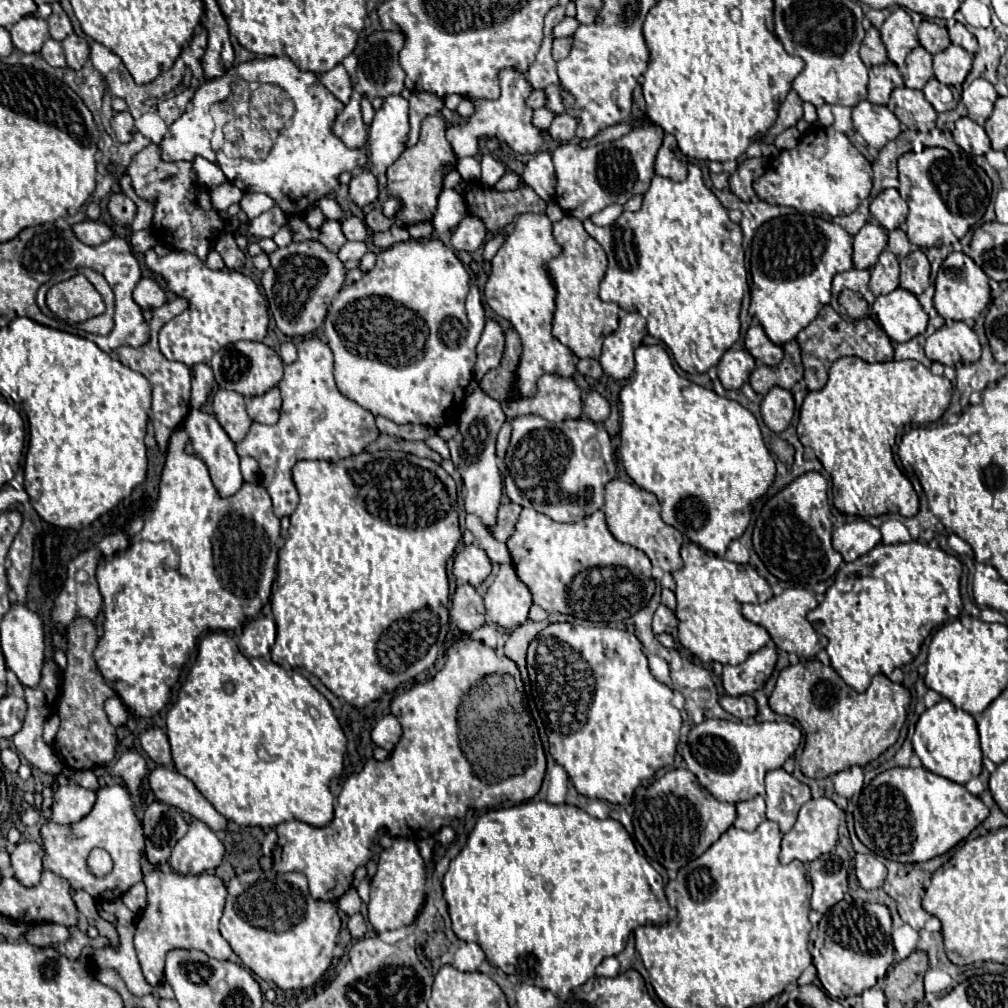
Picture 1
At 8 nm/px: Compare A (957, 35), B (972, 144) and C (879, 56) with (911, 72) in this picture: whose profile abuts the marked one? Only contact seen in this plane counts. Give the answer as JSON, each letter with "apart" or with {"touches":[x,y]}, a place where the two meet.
{"A":"apart","B":"apart","C":"apart"}

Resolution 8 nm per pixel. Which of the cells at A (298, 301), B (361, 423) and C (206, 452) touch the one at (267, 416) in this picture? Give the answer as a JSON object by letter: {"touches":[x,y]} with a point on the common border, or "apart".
{"A":"apart","B":{"touches":[279,411]},"C":"apart"}

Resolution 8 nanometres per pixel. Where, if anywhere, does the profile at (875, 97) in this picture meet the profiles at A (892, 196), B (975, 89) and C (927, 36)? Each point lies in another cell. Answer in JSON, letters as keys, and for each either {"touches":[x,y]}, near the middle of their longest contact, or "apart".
{"A":"apart","B":"apart","C":"apart"}

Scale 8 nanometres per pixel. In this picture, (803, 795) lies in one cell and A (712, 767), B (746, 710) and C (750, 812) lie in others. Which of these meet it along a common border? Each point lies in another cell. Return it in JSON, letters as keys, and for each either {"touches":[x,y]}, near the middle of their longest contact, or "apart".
{"A":{"touches":[766,775]},"B":"apart","C":{"touches":[765,808]}}

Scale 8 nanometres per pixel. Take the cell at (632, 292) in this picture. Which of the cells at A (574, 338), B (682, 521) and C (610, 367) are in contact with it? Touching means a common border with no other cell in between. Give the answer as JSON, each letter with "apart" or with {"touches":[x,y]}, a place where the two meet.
{"A":{"touches":[605,270]},"B":{"touches":[667,350]},"C":{"touches":[640,316]}}

